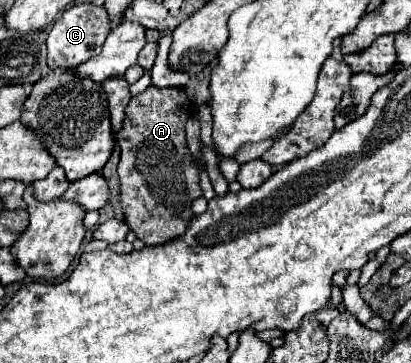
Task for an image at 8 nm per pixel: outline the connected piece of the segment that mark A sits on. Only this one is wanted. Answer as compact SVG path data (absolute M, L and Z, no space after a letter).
M147 87L143 93L131 97L125 109L123 129L117 133L117 143L121 147L121 161L117 167L121 181L119 203L125 215L125 223L145 245L161 245L179 235L183 235L193 211L191 201L201 197L199 189L199 173L193 163L193 155L185 143L185 119L191 117L193 105L189 103L183 89L173 87Z

